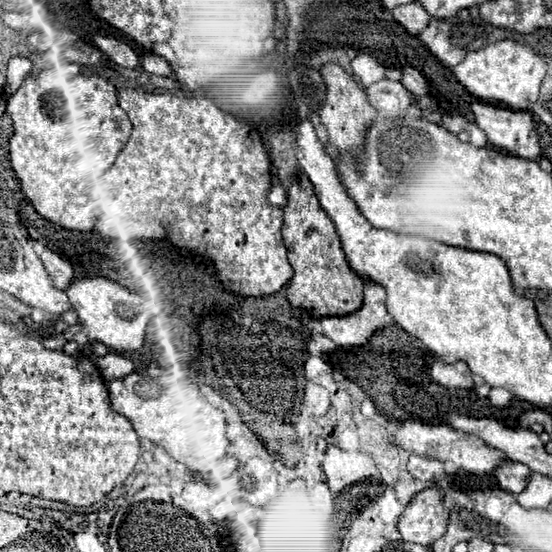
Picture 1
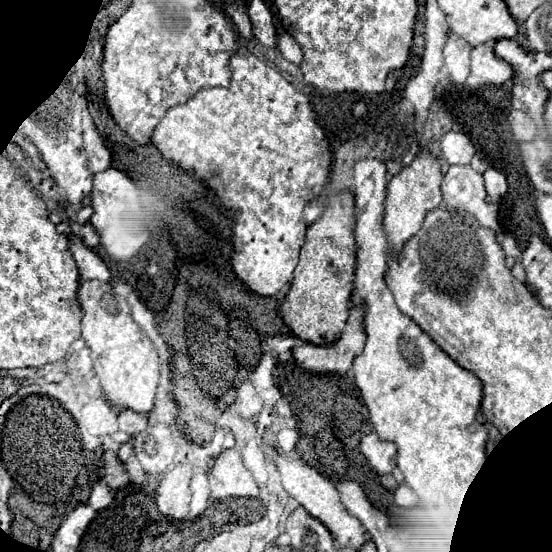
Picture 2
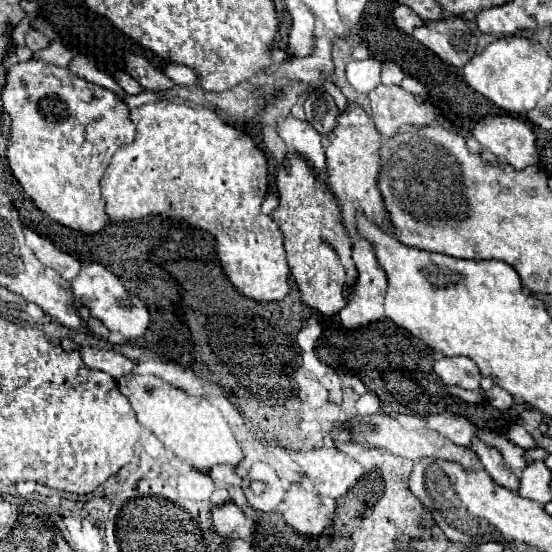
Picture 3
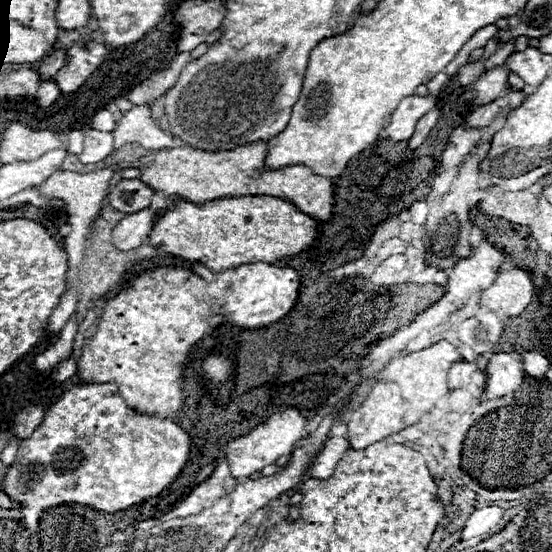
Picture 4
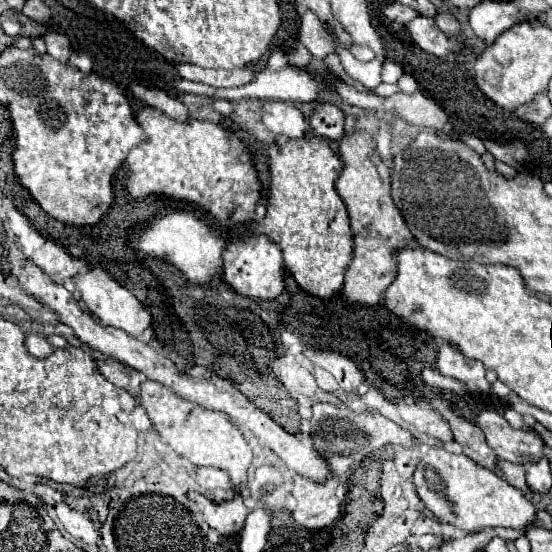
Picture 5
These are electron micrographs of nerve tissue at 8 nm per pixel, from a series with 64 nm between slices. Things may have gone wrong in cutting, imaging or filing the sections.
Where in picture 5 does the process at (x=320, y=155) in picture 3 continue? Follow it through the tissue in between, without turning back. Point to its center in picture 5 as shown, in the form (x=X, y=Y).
(x=284, y=119)

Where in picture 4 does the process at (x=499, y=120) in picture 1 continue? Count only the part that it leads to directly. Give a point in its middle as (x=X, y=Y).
(x=198, y=17)

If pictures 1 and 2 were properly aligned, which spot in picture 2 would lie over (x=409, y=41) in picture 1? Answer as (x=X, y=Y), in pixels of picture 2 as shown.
(x=510, y=147)

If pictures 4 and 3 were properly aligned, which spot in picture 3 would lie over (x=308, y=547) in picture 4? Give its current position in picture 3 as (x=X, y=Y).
(x=18, y=366)

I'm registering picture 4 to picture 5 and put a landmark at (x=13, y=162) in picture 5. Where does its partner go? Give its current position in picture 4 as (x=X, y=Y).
(x=108, y=508)

